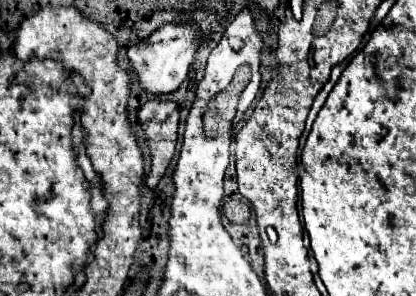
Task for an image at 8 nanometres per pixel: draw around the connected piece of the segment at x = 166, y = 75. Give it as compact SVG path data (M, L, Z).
M164 24L158 30L154 30L148 38L128 48L128 58L132 62L134 72L140 78L142 88L152 94L168 94L178 90L178 86L186 80L190 66L194 64L200 40L202 34L196 24Z

